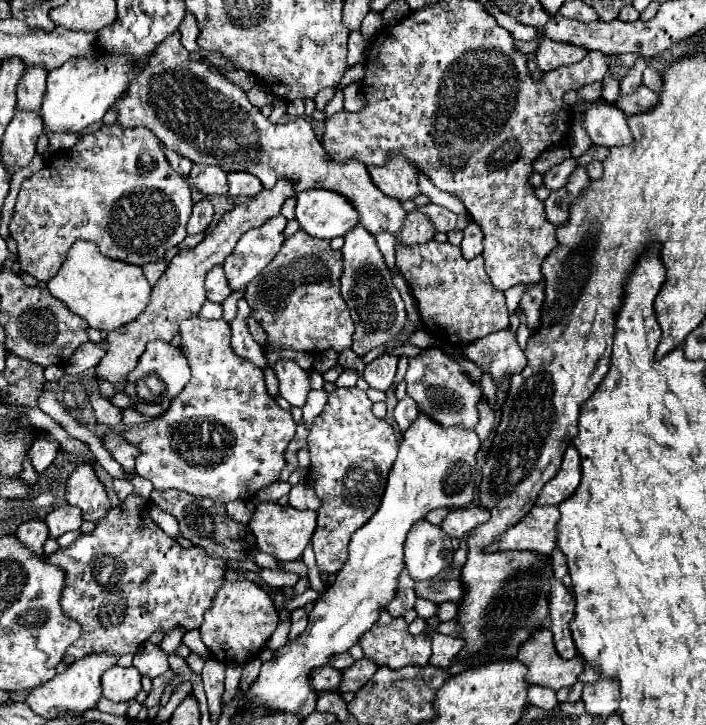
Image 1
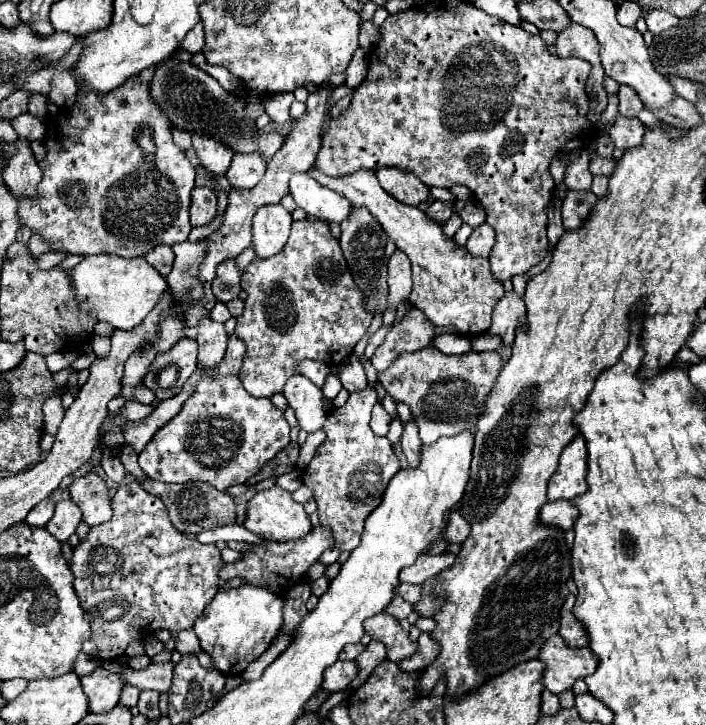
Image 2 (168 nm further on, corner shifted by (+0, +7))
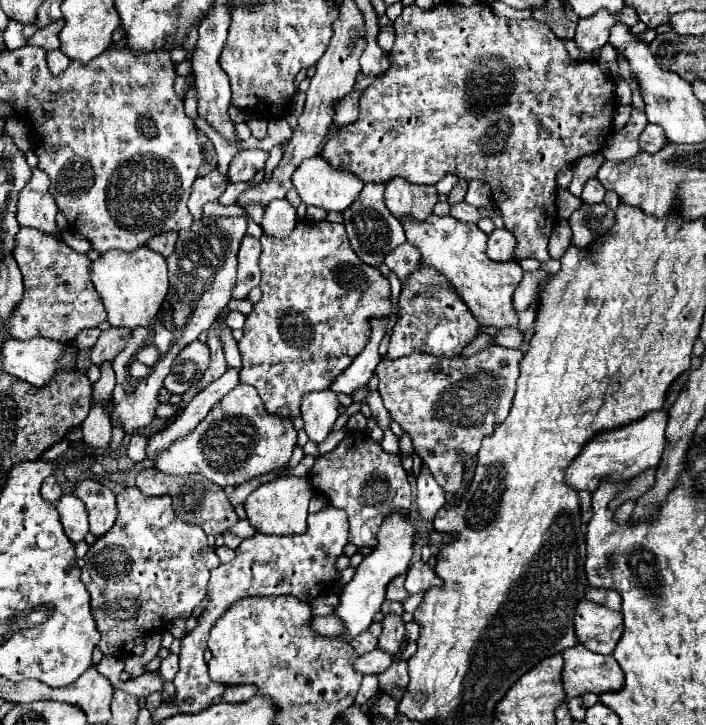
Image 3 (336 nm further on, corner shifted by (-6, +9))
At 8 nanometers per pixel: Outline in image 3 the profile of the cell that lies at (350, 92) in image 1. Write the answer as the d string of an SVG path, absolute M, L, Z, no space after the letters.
M354 89L350 95L342 97L336 105L334 105L334 125L342 127L342 125L350 125L358 119L358 101L360 101L362 91Z

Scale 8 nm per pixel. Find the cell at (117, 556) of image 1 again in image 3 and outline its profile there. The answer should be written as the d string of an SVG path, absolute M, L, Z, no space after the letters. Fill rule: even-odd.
M126 487L120 491L118 499L118 517L114 527L108 531L106 537L96 539L96 543L88 549L86 555L92 555L86 565L82 567L82 583L86 585L92 597L92 617L96 621L96 629L100 633L100 651L104 655L112 655L118 659L126 659L132 653L134 637L150 635L154 631L166 629L166 625L178 617L188 619L192 609L206 597L206 585L210 579L210 571L220 565L218 555L212 547L208 547L208 537L198 525L184 523L176 517L172 509L170 495L160 497L146 497L138 491L138 487ZM112 631L132 631L126 635L130 641L112 641Z

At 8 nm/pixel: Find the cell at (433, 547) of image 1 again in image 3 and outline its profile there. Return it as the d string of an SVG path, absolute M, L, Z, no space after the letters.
M418 561L408 569L408 577L406 577L406 591L410 595L416 593L426 593L430 587L442 587L442 579L438 579L438 575L428 567L428 563Z

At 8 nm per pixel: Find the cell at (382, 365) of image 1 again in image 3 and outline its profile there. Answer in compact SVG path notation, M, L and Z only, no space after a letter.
M420 265L408 279L402 283L400 293L400 313L390 335L388 359L398 359L414 351L430 353L436 357L456 357L460 351L480 335L480 323L468 311L466 303L458 297L450 281L434 271L434 267Z

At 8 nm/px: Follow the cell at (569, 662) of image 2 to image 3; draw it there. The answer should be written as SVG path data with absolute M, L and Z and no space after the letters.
M584 645L564 651L564 691L568 697L582 697L586 693L608 693L624 687L624 671L612 655L598 655Z

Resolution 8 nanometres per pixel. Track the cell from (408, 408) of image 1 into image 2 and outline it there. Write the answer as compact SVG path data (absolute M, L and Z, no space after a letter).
M410 417L410 421L404 423L404 433L402 433L402 451L408 459L408 465L414 465L416 463L416 453L420 453L420 437L418 437L418 427L416 427L416 421L414 417Z

